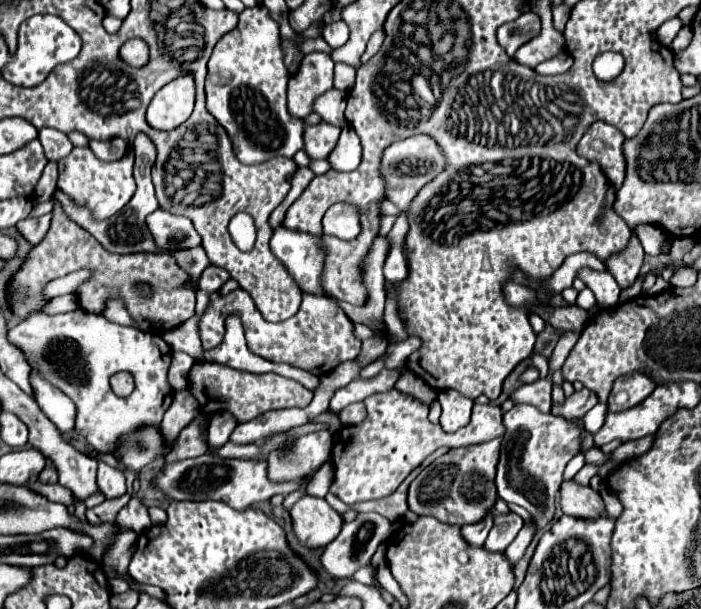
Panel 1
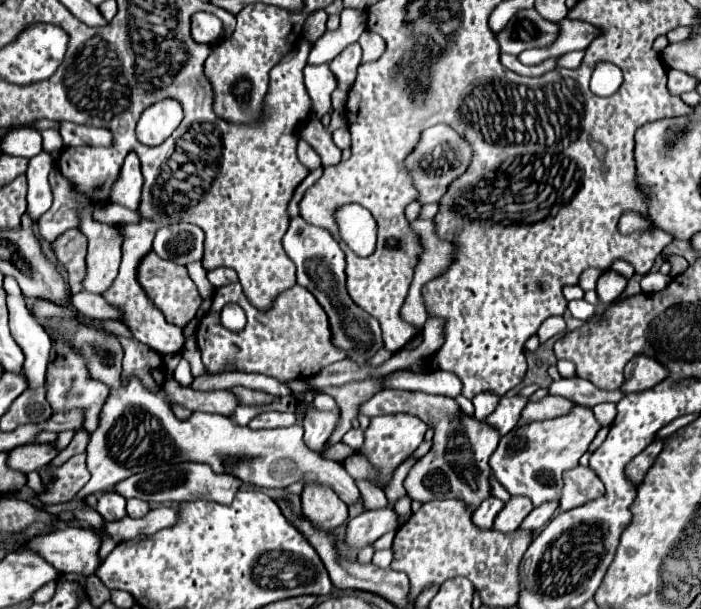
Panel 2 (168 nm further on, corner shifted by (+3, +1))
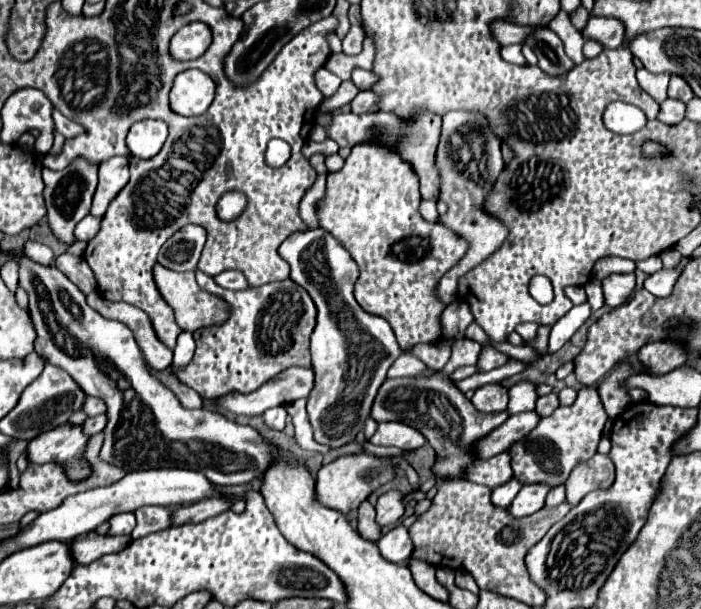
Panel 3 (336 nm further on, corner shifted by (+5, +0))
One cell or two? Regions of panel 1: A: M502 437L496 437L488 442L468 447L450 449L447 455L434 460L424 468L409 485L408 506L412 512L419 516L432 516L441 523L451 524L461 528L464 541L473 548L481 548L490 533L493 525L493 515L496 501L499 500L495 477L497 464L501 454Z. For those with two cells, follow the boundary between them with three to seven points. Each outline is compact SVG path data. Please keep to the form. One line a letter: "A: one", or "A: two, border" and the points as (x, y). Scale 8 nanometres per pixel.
A: two, border (493, 512), (488, 513), (477, 522), (460, 527)

